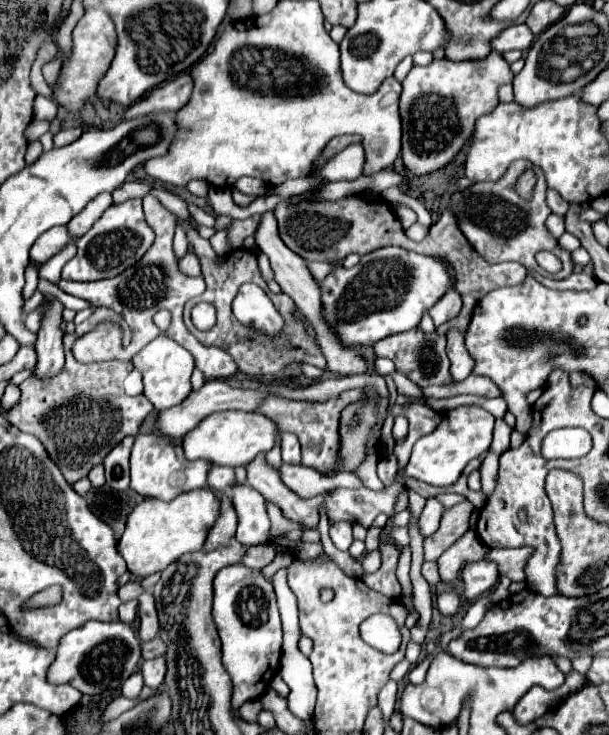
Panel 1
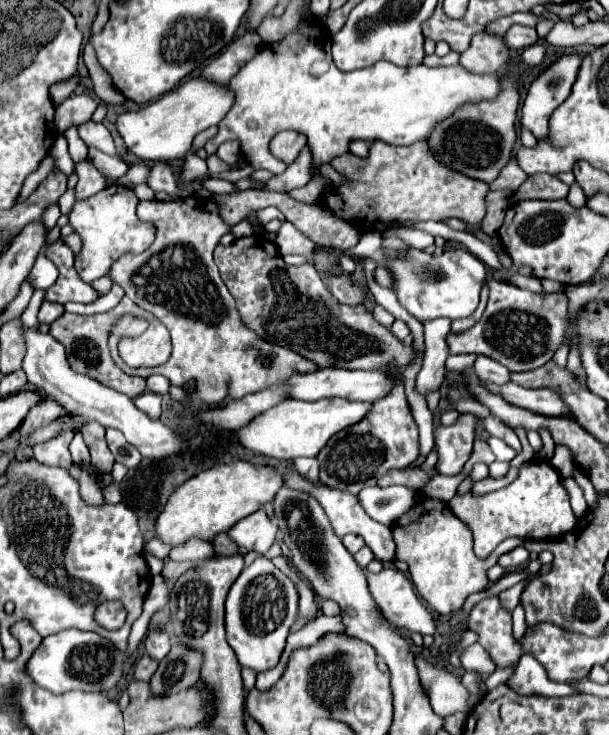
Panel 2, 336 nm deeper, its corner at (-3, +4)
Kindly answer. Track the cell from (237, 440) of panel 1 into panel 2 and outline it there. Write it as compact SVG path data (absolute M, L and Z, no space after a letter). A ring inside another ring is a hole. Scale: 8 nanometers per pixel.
M323 398L315 402L285 400L277 408L271 408L269 412L263 412L255 420L251 420L245 428L237 430L237 436L245 448L257 454L277 460L295 460L299 456L317 456L333 434L361 422L369 412L369 402L355 402L347 398Z

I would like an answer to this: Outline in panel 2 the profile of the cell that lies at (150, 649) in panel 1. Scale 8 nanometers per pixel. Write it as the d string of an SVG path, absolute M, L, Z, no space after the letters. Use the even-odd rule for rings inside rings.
M141 656L141 660L137 662L135 666L135 680L143 680L143 682L149 682L151 676L155 674L157 670L157 662L155 660L149 660L149 656Z

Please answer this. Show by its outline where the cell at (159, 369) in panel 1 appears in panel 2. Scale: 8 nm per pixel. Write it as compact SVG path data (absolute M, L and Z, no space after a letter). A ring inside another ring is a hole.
M149 376L147 378L147 392L155 392L155 394L167 394L169 390L169 380L165 376Z

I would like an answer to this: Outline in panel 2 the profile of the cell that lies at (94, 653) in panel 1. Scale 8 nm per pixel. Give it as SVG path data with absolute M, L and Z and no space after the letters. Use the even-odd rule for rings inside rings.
M71 628L43 638L39 648L27 660L25 672L35 684L53 694L63 694L69 690L107 692L117 686L119 678L123 676L123 652L113 648L109 640L95 632L81 632Z

